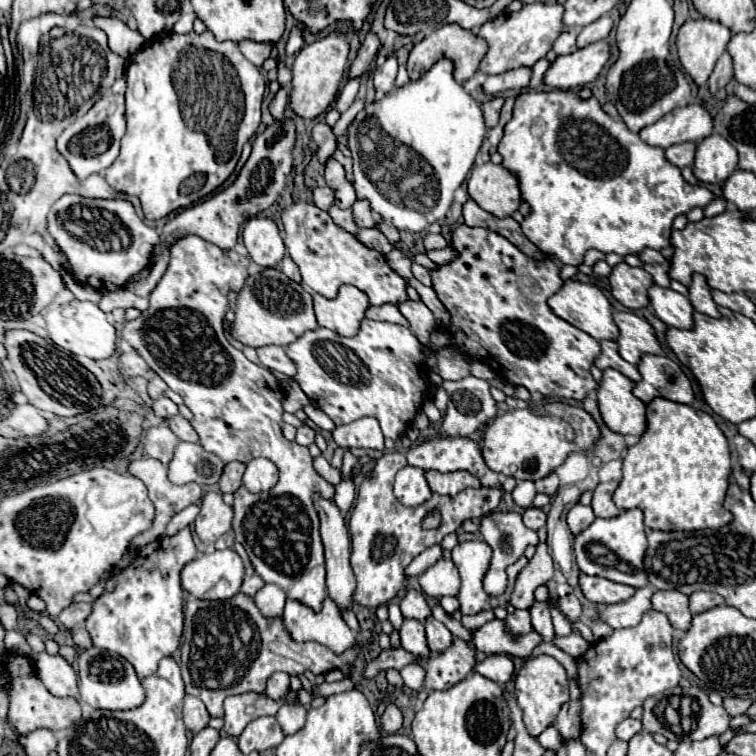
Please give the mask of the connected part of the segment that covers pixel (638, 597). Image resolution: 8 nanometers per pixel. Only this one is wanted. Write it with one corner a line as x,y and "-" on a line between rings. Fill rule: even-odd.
646,586
638,588
636,594
620,604
610,604
604,610
600,610
600,620
610,624
612,628
626,628
626,626
636,626
642,620
642,614
652,610
650,598
656,592
656,588

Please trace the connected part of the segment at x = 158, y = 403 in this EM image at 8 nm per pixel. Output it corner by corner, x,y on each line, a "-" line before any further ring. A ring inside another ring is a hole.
160,396
158,400
154,400
152,410
154,410
154,414
156,414
158,418
164,418
164,420
178,414
178,406
176,406
170,398
166,398
166,396

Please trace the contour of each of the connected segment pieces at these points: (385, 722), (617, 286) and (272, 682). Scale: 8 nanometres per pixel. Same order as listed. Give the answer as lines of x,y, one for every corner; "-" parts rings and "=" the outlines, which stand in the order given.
386,700
386,710
382,714
382,730
392,734
392,732
398,732
400,726
402,726
402,712
398,710
398,706
392,702
392,700
=
618,264
610,274
610,288
616,300
628,308
644,308
650,304
648,288
654,286
652,276
644,268
632,268
628,264
=
274,672
268,678
268,688
266,688
266,696
272,700
282,698
286,692
290,690
290,676
286,672

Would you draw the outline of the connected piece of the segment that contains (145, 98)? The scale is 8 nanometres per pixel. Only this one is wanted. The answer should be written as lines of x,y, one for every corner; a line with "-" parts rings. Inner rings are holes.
212,32
196,34
168,34
160,40
176,42
154,42
152,46
138,52
126,70
126,134
122,138
122,148
118,160
104,172
106,182
130,196
136,196
142,202
144,216
148,220
166,218
168,214
188,208
202,198
206,198
214,188
218,188
236,168
242,146
260,126
260,106
266,90
264,76
260,68
244,58
238,44
218,42
-
190,128
204,128
214,132
214,150
208,144
208,138
202,132

